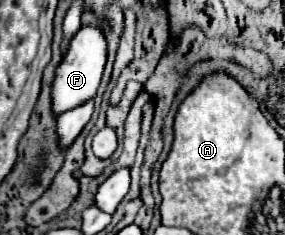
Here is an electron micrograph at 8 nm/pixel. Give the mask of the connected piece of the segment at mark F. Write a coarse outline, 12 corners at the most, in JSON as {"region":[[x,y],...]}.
{"region":[[86,23],[56,69],[56,115],[92,99],[108,59],[100,25]]}

